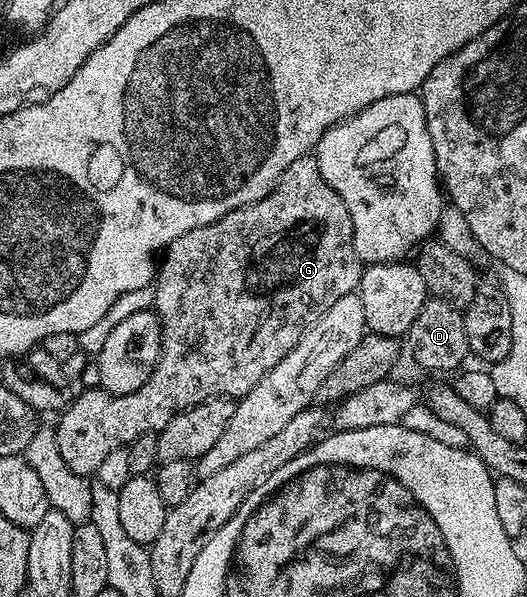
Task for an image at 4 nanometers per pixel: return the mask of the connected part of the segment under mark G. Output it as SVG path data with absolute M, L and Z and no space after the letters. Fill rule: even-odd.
M311 154L302 156L298 161L294 161L294 165L290 165L290 169L286 169L286 173L282 173L276 187L266 197L262 197L262 201L251 203L249 207L239 207L210 225L202 225L198 229L182 233L182 237L178 237L163 252L154 275L154 314L160 321L160 356L154 365L154 373L150 373L150 377L136 391L125 395L108 395L106 398L105 392L100 389L81 390L73 398L72 404L59 412L57 419L60 420L54 423L58 453L62 453L62 461L66 461L66 465L74 473L85 477L95 476L98 465L102 465L103 459L114 449L124 447L143 435L158 433L179 411L207 399L223 397L239 400L241 395L250 393L250 389L254 389L254 385L258 385L258 381L262 381L262 377L266 377L266 373L270 373L270 369L274 369L274 365L278 365L278 361L282 361L282 357L286 357L286 353L290 353L290 349L298 345L298 341L308 332L308 328L319 321L322 313L326 313L326 309L330 309L334 301L353 294L359 288L361 270L360 258L352 244L352 222L346 209L346 201L342 201L342 197L338 197L338 193L334 193L334 189L326 185L326 177L322 177L315 158Z

